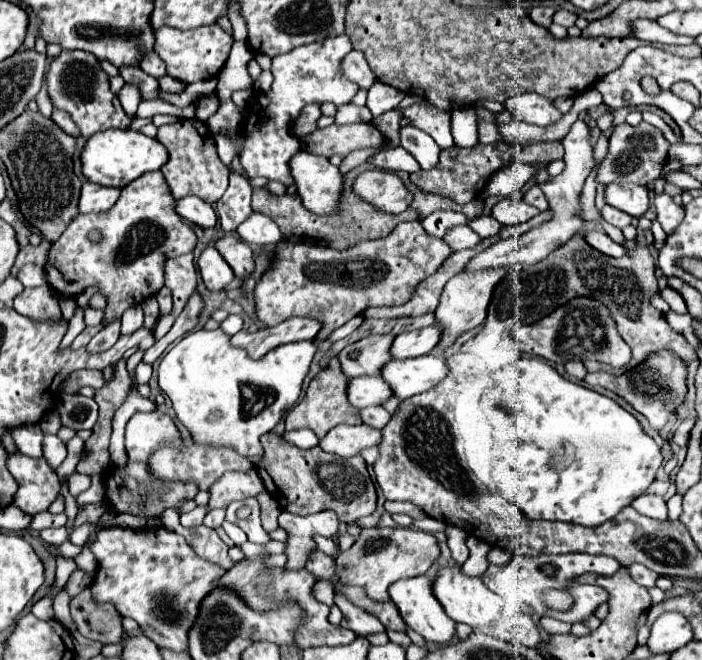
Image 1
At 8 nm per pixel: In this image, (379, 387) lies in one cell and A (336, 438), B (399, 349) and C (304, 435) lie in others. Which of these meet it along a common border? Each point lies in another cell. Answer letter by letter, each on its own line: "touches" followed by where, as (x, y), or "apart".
A: apart
B: apart
C: apart

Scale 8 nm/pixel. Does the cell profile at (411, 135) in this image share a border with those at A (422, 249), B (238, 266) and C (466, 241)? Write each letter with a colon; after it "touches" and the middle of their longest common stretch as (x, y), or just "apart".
A: apart
B: apart
C: apart

